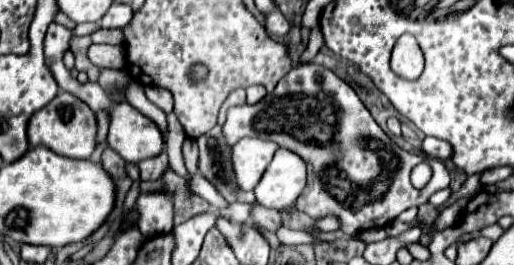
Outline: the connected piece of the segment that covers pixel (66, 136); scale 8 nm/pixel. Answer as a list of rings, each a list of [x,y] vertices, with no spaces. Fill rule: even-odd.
[[[60,89],[58,95],[40,111],[36,111],[28,121],[28,143],[32,147],[44,145],[54,153],[70,159],[90,159],[96,149],[96,117],[92,109],[74,97],[72,93]]]

